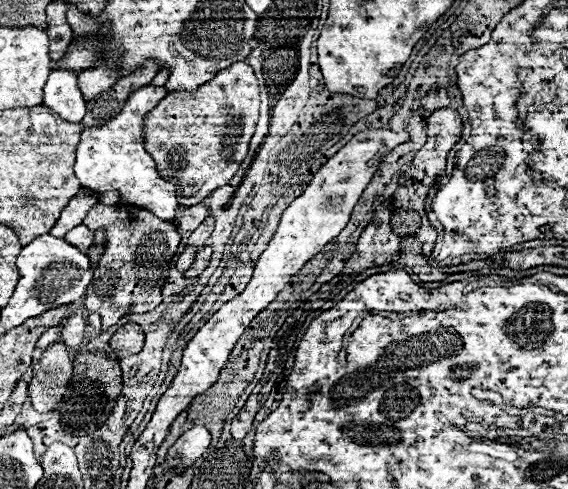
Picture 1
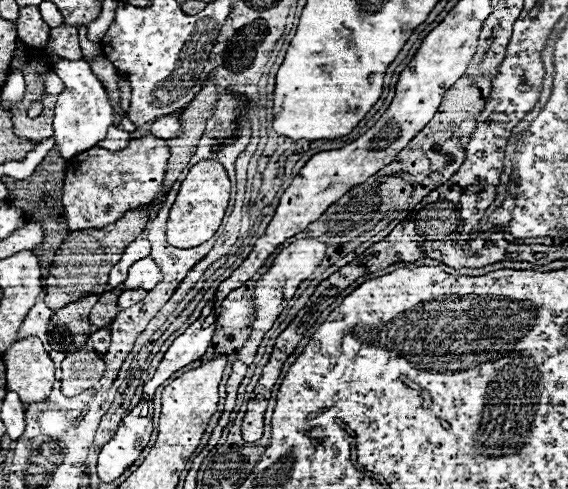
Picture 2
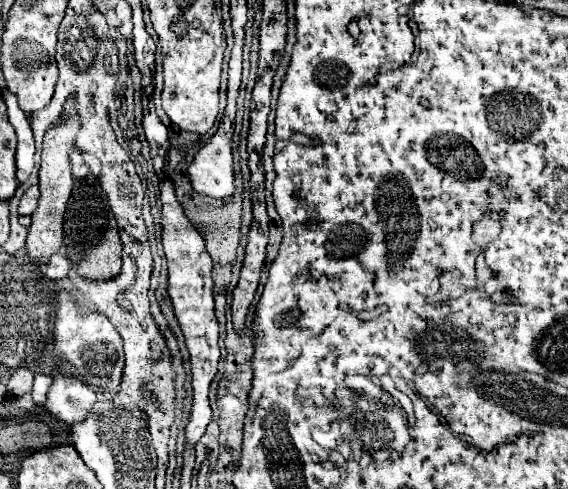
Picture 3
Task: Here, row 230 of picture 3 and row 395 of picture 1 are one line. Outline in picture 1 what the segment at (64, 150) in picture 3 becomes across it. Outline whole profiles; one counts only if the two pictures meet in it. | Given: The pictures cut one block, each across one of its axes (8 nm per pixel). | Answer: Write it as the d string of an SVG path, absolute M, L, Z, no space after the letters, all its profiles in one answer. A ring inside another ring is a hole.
M62 342L50 344L40 360L32 366L32 380L28 382L28 396L38 412L50 412L64 396L72 378L72 360Z

